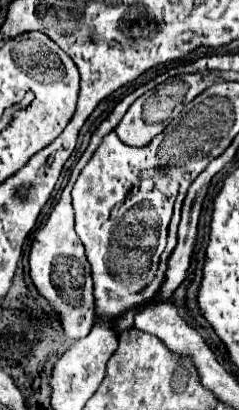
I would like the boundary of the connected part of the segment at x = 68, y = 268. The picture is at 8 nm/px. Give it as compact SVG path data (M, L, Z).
M146 83L142 86L140 86L134 92L132 92L131 94L129 94L128 96L123 98L122 102L118 102L118 104L116 104L116 108L114 108L114 110L112 110L112 112L110 112L110 114L108 114L108 118L104 118L104 120L102 120L102 124L100 124L100 126L98 126L98 128L96 128L96 132L94 132L94 134L92 134L92 140L90 140L90 144L88 144L88 148L86 148L86 152L84 152L84 154L82 154L82 158L80 158L80 162L77 162L75 167L73 168L73 170L70 174L68 183L66 185L66 190L64 190L64 194L62 194L62 198L60 198L60 200L58 200L58 204L56 204L56 206L54 206L54 210L52 210L52 214L50 214L50 218L48 218L48 222L46 222L46 226L44 226L44 228L42 228L42 230L38 230L38 232L36 232L36 236L34 236L34 242L32 242L32 250L30 250L30 276L32 276L32 280L34 280L34 284L36 284L36 288L38 288L38 292L42 292L42 296L46 296L46 298L48 298L48 300L50 300L50 304L54 304L54 310L56 310L56 312L58 312L58 314L60 314L60 320L62 320L62 326L64 326L64 332L66 332L66 336L68 336L68 338L74 338L74 340L80 340L80 338L84 338L84 336L88 336L88 334L90 334L90 330L92 330L92 328L94 328L94 322L96 322L96 302L94 302L94 294L92 294L92 278L90 278L90 264L88 264L88 260L86 260L86 256L82 256L82 242L80 242L80 240L78 240L78 234L76 234L76 232L74 232L74 210L72 207L71 190L72 190L81 170L86 165L86 162L88 162L88 160L90 160L90 158L92 158L92 154L94 154L94 152L96 152L96 148L98 148L98 146L100 146L100 142L102 142L102 138L104 138L104 136L106 136L106 134L108 134L108 132L110 132L110 130L114 130L114 128L116 128L116 126L118 126L118 122L120 122L120 120L122 120L122 116L124 116L124 114L126 114L126 110L128 110L128 108L130 108L130 104L132 104L137 98L142 96L147 91L153 89L157 85L159 85L159 84L154 84L154 86L152 86L152 84Z

